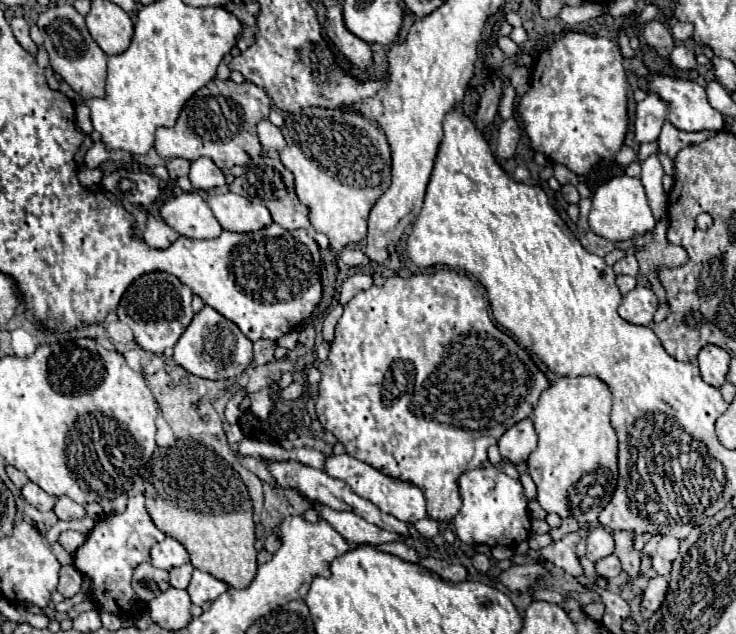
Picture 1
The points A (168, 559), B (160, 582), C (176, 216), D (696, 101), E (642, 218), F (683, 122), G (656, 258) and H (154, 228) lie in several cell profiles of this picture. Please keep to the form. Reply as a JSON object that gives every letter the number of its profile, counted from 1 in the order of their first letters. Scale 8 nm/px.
{"A":1,"B":2,"C":3,"D":4,"E":5,"F":4,"G":6,"H":7}

